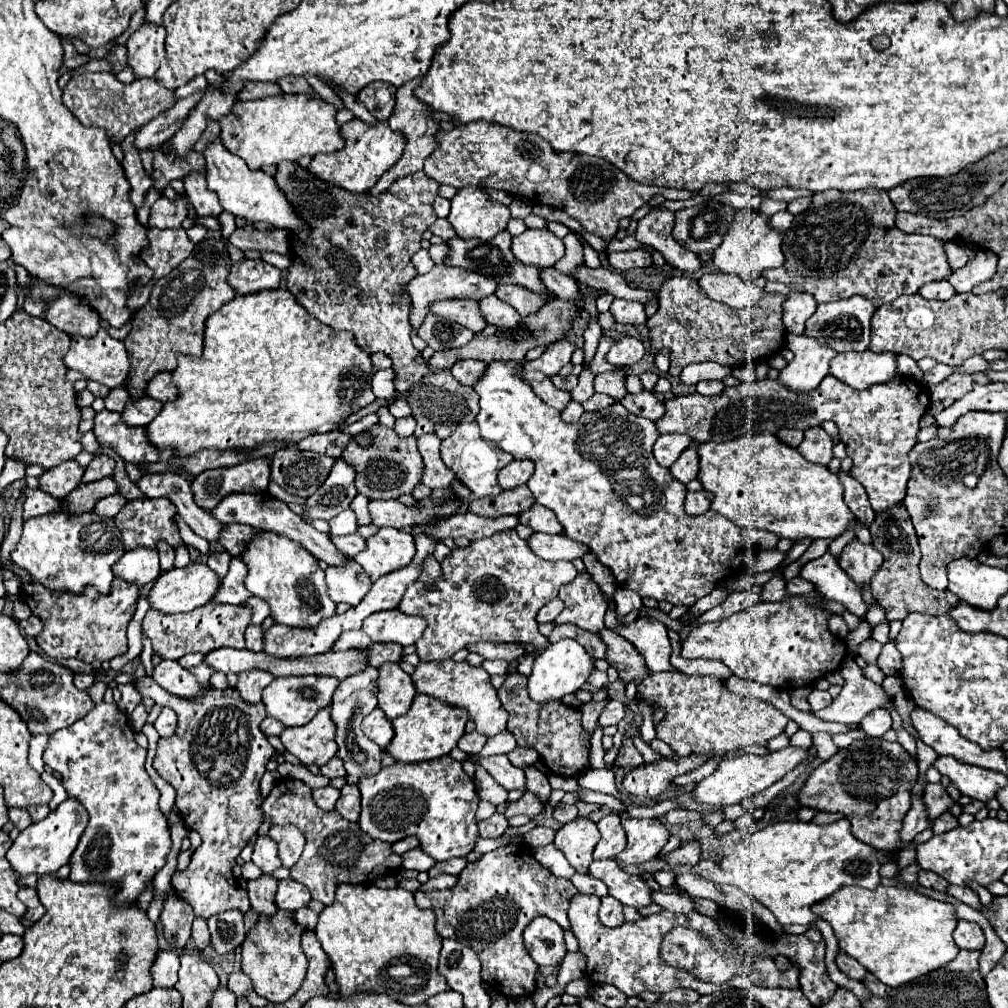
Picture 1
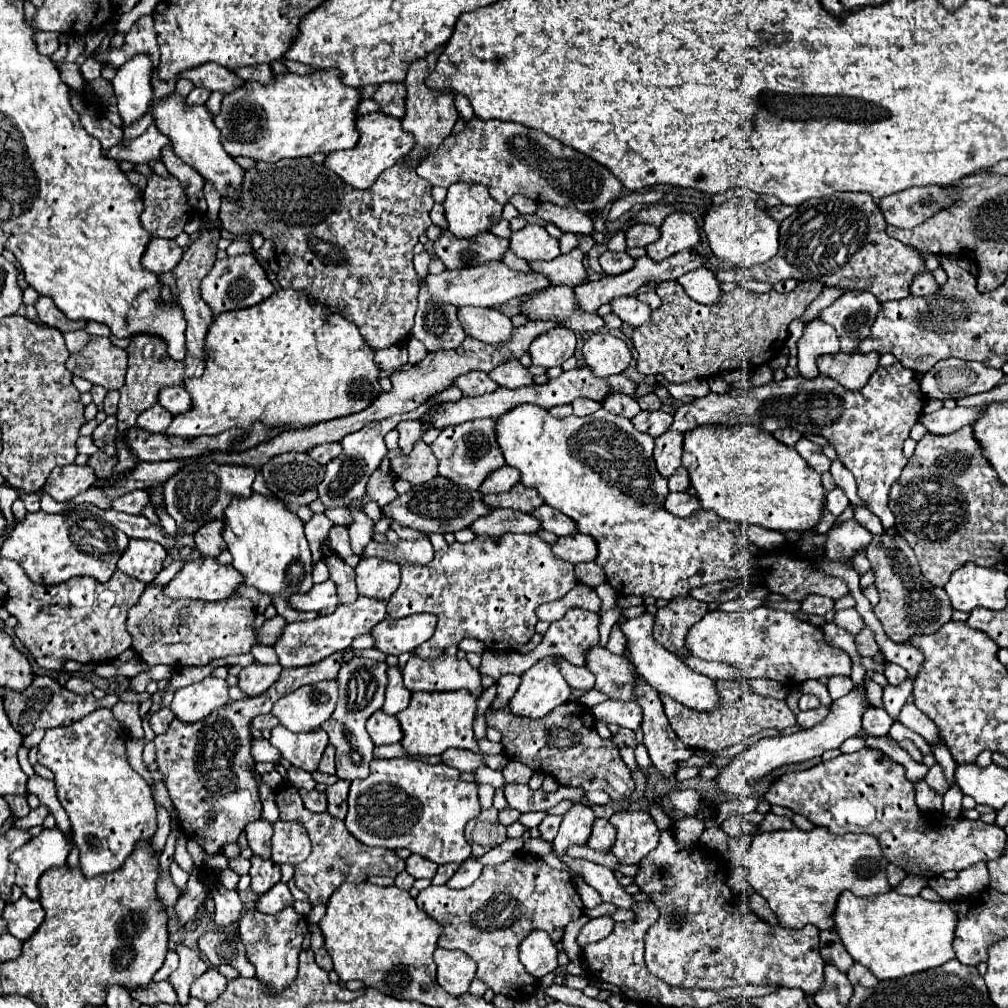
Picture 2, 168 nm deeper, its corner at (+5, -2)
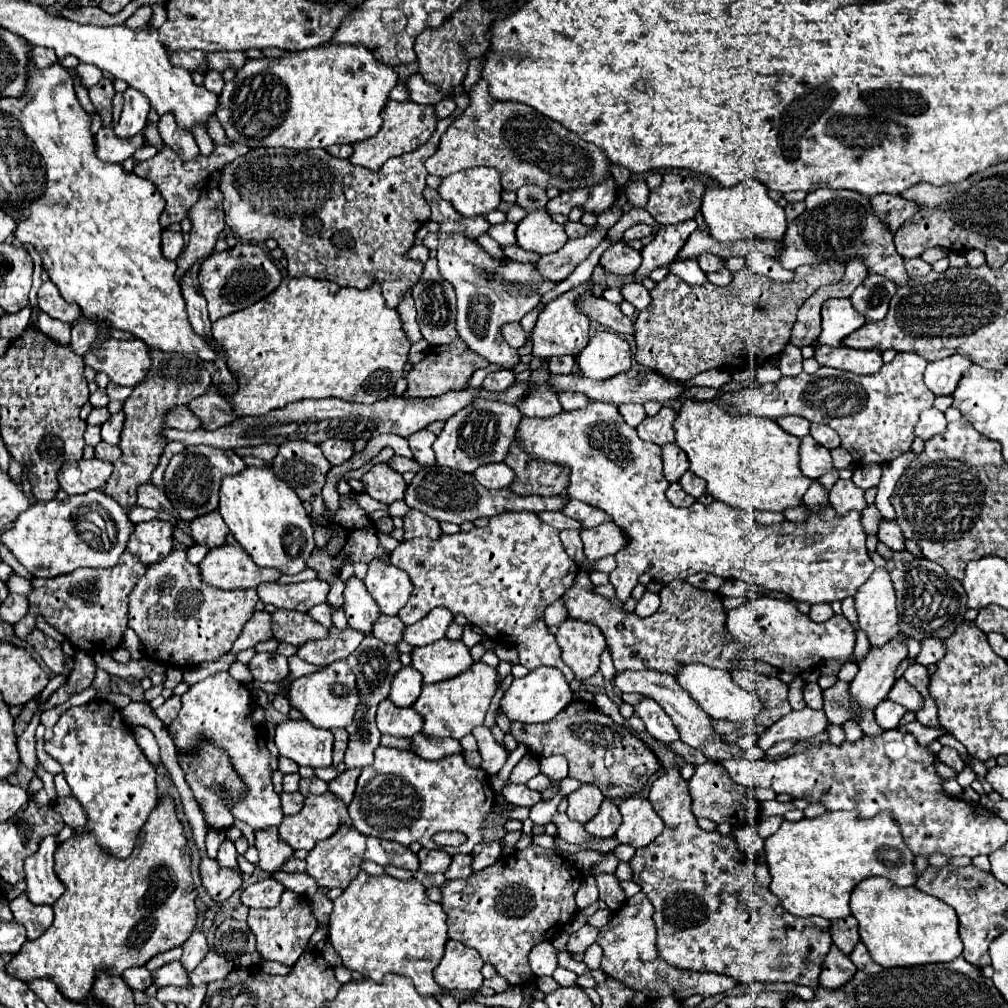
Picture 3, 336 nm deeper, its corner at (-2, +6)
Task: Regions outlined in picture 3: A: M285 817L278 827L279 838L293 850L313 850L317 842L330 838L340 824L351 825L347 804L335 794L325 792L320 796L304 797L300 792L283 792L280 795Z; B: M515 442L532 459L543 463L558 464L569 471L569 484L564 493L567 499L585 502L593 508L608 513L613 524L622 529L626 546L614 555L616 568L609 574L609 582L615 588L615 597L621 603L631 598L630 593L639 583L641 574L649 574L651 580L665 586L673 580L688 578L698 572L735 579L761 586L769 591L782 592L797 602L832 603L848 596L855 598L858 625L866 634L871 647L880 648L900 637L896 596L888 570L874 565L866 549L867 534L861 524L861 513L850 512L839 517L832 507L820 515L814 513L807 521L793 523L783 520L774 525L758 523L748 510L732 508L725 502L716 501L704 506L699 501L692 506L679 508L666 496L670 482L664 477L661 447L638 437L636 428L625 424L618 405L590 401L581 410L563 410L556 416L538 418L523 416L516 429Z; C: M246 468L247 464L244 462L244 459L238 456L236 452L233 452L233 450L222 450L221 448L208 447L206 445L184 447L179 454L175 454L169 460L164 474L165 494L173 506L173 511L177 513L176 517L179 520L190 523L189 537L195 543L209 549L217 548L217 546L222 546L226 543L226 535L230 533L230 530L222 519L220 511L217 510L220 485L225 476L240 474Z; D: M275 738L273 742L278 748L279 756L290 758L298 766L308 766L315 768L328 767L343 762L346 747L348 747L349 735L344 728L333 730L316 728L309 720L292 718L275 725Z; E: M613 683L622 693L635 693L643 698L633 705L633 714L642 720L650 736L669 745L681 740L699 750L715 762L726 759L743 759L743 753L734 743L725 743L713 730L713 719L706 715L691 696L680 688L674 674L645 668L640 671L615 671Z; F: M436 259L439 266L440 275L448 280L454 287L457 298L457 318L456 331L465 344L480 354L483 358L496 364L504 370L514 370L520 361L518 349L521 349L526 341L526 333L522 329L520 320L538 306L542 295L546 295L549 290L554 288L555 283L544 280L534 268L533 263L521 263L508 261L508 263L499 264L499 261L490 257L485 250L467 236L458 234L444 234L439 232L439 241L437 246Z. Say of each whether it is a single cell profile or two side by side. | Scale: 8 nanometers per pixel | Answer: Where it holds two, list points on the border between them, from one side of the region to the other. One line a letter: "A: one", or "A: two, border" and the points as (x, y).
A: two, border (305, 797), (298, 812), (285, 816)
B: two, border (876, 566), (875, 570), (853, 596)
C: two, border (216, 509), (196, 516), (188, 522)
D: two, border (331, 731), (333, 736), (333, 764)
E: two, border (643, 697), (651, 697), (657, 703), (671, 720), (680, 739)
F: two, border (519, 321), (506, 322), (500, 328), (502, 338), (517, 349)

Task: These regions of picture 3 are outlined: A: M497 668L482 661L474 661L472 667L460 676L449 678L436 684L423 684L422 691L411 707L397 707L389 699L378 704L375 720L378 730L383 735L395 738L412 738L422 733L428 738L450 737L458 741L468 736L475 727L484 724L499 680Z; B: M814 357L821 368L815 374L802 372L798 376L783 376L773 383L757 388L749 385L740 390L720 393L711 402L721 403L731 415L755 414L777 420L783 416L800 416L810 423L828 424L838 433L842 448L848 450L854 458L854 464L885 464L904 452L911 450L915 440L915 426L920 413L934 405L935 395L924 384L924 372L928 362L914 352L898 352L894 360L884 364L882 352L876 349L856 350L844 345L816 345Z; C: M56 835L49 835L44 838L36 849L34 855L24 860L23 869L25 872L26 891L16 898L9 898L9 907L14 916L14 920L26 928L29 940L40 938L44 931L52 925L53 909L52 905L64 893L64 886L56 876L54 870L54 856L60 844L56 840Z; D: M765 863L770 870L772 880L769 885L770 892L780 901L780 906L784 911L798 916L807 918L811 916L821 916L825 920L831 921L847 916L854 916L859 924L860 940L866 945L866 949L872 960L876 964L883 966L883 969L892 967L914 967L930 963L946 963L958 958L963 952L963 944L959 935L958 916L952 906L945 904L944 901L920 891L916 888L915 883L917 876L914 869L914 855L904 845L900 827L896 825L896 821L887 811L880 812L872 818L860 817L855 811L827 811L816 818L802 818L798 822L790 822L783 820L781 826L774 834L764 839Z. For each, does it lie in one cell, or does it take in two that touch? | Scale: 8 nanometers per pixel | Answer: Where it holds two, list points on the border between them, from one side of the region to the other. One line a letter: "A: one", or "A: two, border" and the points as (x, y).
A: two, border (410, 707), (422, 719), (421, 732)
B: two, border (884, 364), (877, 371), (870, 374), (854, 373), (827, 365), (821, 366)
C: two, border (26, 891), (27, 896), (34, 903), (51, 905)
D: two, border (914, 885), (897, 885), (882, 876), (866, 877), (851, 890), (848, 900), (851, 914)

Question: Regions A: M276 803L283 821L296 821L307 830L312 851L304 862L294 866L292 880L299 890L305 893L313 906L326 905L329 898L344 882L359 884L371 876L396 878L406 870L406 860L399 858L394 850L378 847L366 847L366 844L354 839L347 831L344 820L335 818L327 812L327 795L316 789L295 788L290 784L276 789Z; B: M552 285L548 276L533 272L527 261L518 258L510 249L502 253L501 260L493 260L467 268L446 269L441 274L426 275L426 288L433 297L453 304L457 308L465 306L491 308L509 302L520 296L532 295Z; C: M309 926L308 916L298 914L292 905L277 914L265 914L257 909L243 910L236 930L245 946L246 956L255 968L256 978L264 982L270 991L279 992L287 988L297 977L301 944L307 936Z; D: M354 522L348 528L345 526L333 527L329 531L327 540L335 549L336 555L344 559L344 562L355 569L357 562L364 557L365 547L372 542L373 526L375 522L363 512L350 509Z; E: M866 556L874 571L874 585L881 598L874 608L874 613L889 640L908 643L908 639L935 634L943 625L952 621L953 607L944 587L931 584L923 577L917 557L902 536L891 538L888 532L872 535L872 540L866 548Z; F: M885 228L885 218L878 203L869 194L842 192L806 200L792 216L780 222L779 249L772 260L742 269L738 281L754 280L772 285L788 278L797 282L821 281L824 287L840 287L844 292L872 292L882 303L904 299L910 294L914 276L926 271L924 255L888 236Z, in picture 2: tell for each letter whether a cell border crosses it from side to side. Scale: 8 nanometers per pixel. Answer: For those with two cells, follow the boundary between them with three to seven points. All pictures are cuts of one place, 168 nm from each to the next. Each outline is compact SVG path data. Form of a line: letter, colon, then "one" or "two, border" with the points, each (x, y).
A: two, border (298, 789), (297, 793), (301, 802), (310, 811), (326, 811)
B: two, border (500, 260), (512, 269), (525, 272), (532, 271)
C: one
D: two, border (348, 528), (349, 547), (359, 558)
E: one
F: one

